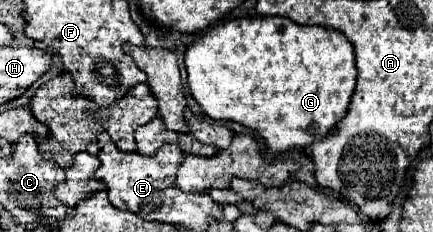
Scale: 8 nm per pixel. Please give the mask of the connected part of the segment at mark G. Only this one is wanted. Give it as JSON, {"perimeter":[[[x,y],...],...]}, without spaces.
{"perimeter":[[[262,16],[262,18],[238,18],[238,20],[230,20],[224,24],[214,26],[212,30],[208,30],[198,42],[192,42],[192,46],[186,50],[186,58],[184,58],[186,70],[188,70],[188,86],[192,92],[192,98],[198,102],[200,110],[210,116],[212,120],[232,120],[238,122],[250,130],[254,130],[266,144],[266,150],[274,156],[290,150],[290,148],[306,148],[318,140],[322,140],[328,132],[332,132],[342,118],[348,112],[354,88],[356,88],[356,64],[354,64],[354,48],[352,44],[346,40],[344,34],[330,30],[330,28],[322,28],[322,26],[300,26],[294,24],[290,18],[280,18],[280,16]]]}

